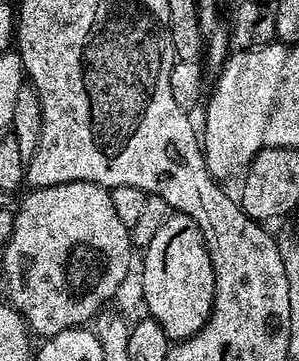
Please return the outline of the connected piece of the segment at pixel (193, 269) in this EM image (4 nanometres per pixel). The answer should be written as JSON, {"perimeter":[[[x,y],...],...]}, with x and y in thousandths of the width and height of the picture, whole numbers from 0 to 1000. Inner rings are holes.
{"perimeter":[[[582,584],[565,607],[518,645],[495,681],[495,701],[468,715],[475,734],[475,823],[488,831],[485,864],[512,878],[569,931],[572,947],[619,945],[666,922],[689,900],[702,864],[716,856],[716,742],[702,726],[702,698],[689,681],[669,629],[629,596]]]}

